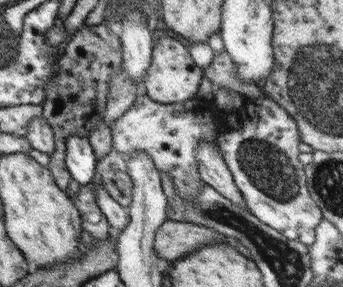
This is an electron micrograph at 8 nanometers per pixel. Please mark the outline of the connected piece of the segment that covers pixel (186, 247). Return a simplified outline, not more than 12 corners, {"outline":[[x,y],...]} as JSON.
{"outline":[[167,218],[153,248],[175,261],[208,243],[228,245],[225,234]]}

